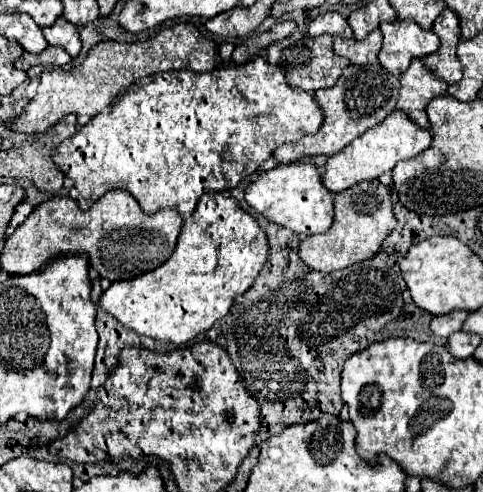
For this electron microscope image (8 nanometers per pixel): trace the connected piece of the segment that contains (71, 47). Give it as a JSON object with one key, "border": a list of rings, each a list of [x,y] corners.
{"border":[[[62,16],[56,18],[56,22],[48,28],[42,28],[44,38],[50,46],[60,46],[64,48],[72,58],[78,56],[80,52],[80,38],[78,38],[78,30],[74,26],[70,26],[70,22],[66,22]]]}

